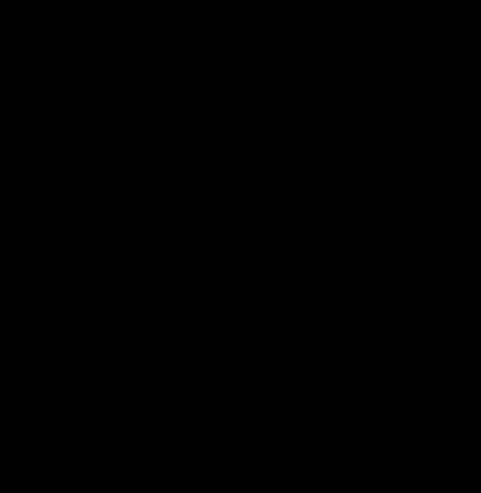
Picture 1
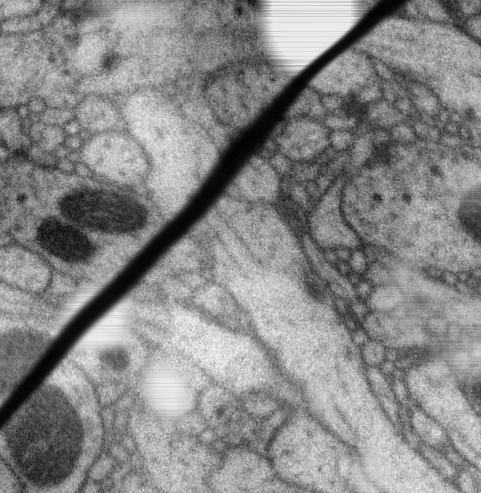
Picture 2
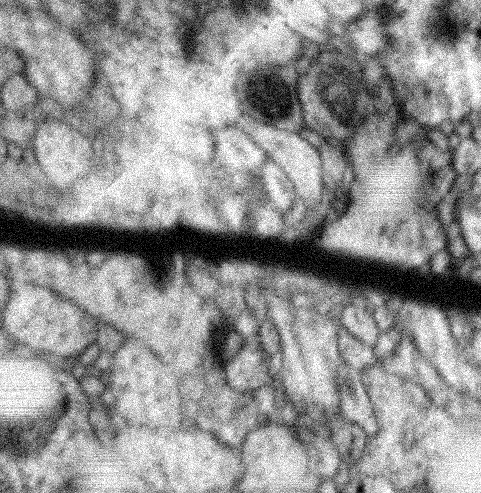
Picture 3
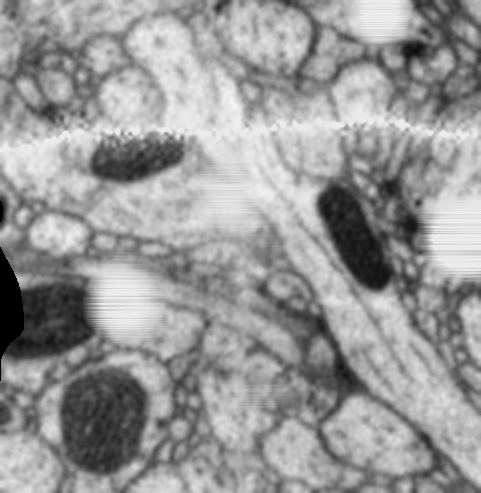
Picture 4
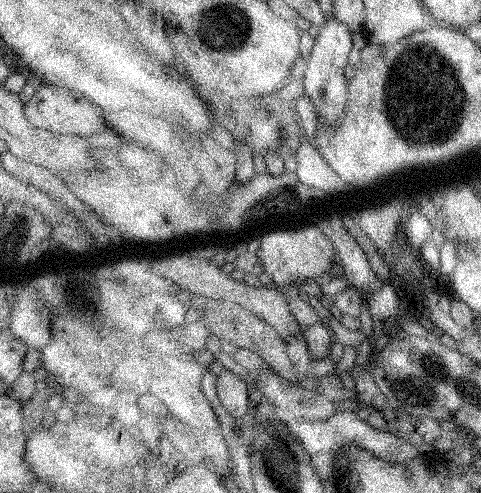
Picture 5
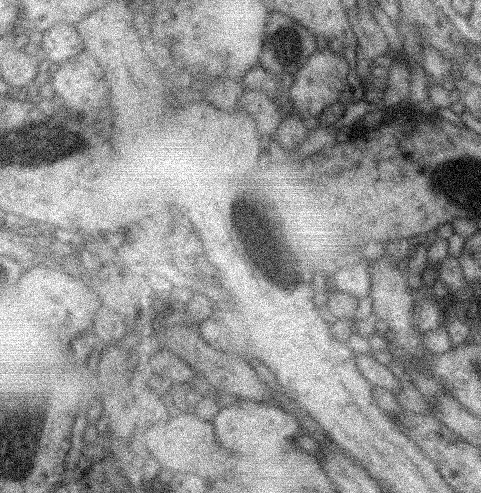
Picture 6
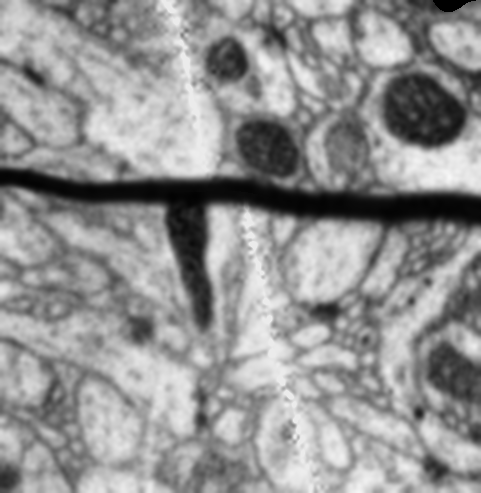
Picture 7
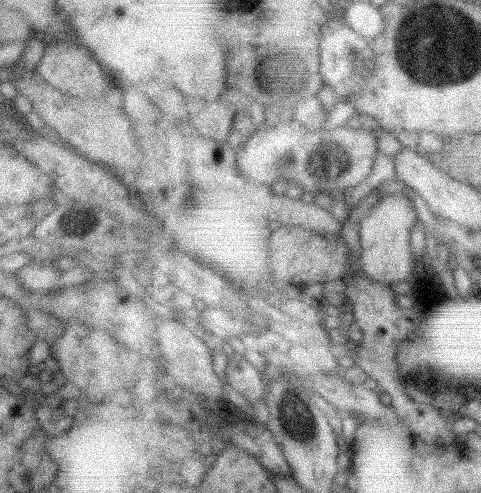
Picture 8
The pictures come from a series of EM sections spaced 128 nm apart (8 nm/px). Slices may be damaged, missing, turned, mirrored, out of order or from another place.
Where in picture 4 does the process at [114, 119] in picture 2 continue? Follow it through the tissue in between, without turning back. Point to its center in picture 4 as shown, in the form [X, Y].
[102, 56]

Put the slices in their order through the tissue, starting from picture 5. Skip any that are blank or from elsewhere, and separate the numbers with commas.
5, 8, 7, 3, 6, 4, 2

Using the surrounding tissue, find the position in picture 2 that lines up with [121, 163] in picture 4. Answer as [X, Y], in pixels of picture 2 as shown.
[70, 210]

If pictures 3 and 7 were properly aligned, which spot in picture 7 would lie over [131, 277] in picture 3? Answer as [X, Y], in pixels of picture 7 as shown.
[105, 334]

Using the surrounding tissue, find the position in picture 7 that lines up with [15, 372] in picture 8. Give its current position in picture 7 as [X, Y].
[28, 409]

